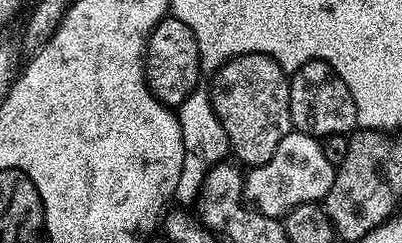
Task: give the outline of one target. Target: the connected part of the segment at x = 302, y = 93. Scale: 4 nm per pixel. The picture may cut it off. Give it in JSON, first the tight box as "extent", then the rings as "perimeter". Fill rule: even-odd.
{"extent":[289,59,357,135],"perimeter":[[[318,59],[304,63],[298,71],[292,72],[289,81],[289,104],[293,130],[301,131],[305,135],[349,135],[357,127],[355,101],[347,85],[333,72],[333,68]]]}

